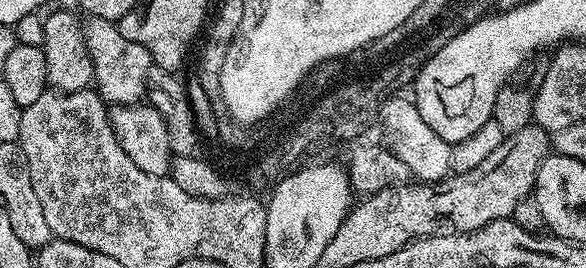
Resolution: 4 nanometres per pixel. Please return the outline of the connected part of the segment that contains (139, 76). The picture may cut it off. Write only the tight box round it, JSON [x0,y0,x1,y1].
[83,17,153,107]

